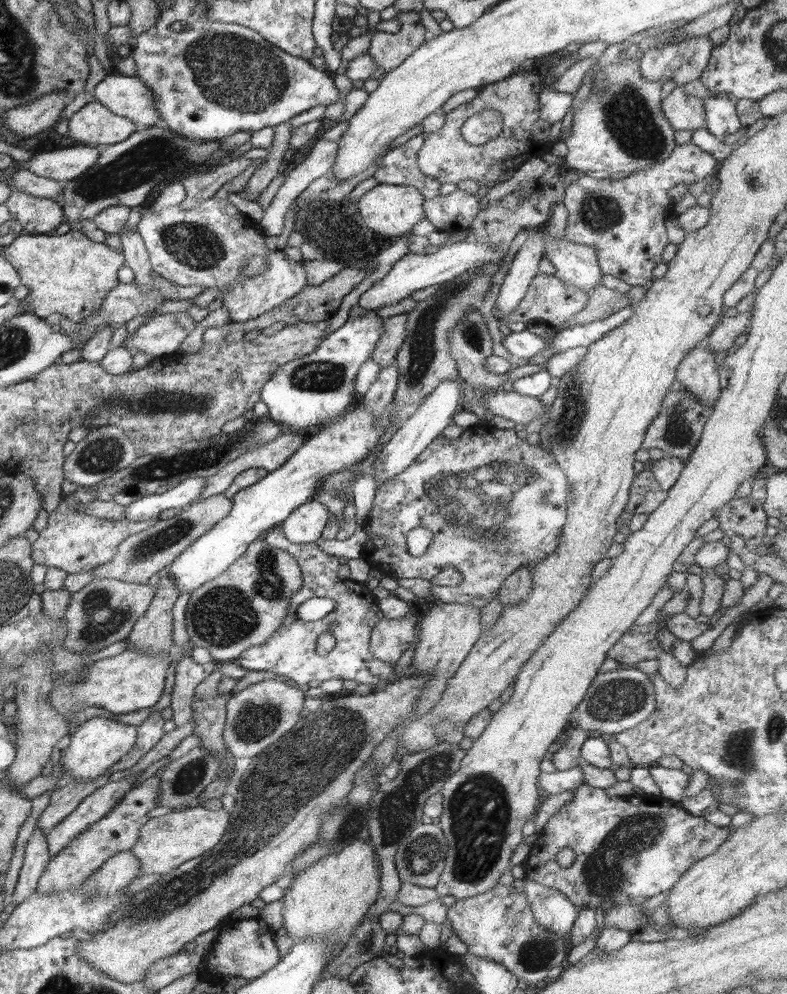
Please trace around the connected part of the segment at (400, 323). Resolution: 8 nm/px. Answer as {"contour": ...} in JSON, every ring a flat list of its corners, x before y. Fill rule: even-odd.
{"contour":[[405,312,385,318,384,333,370,357,376,364,384,367,395,362,398,351,404,344,408,317,409,313]]}

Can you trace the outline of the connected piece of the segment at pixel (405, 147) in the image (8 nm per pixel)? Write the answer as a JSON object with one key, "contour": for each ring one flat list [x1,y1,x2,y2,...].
{"contour":[[425,133,413,136,404,144,388,151,380,159,379,167,373,172,373,177,380,184,394,186,414,186,425,200,440,196,441,182,426,176,417,163,418,153,423,147]]}

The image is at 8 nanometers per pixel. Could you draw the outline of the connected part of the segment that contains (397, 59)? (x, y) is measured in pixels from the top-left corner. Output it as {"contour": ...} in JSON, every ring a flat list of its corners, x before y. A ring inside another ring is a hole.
{"contour":[[402,12,395,16,400,24,400,30,396,33,375,31,371,38,368,54,376,61,376,64,387,73,393,68,398,68,430,36,424,25,420,23,420,15,417,12]]}

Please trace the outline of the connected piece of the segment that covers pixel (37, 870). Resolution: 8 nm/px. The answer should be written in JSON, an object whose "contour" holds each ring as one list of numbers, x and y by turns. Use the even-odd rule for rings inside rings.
{"contour":[[36,826,26,844,23,865,11,901,14,903,14,908,28,900,30,895,37,890,39,878,51,859,45,836,42,829]]}

